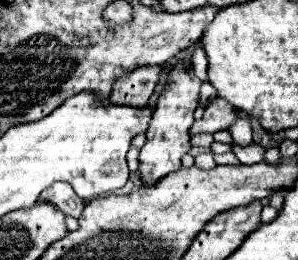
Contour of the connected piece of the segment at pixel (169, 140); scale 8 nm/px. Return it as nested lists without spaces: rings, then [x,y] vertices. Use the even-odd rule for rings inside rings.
[[[178,65],[170,71],[170,83],[166,85],[164,93],[158,99],[158,105],[154,109],[154,115],[150,119],[148,131],[146,131],[146,143],[140,149],[140,179],[144,185],[154,185],[168,173],[178,171],[182,155],[190,151],[190,127],[194,123],[194,111],[198,107],[198,91],[200,91],[200,81],[196,79],[192,65]]]

